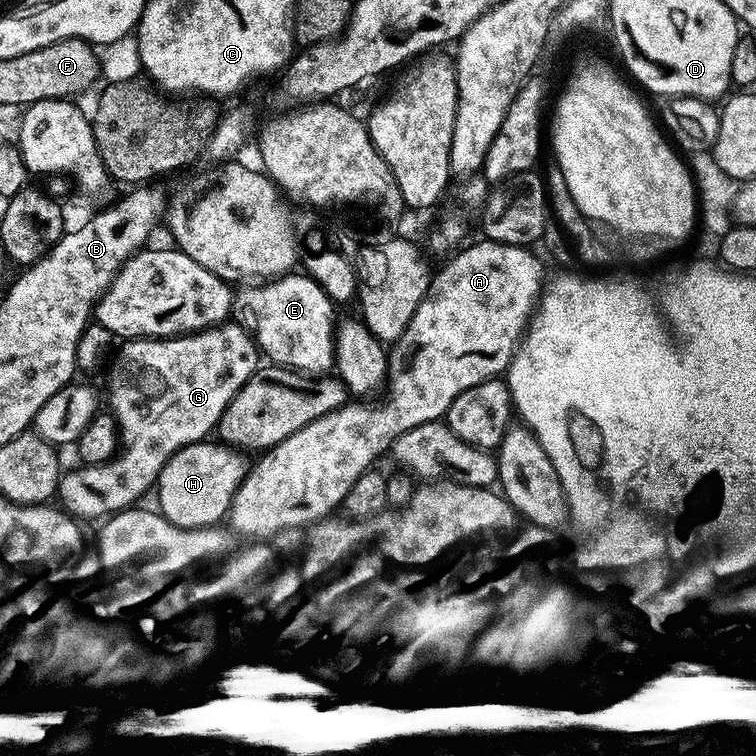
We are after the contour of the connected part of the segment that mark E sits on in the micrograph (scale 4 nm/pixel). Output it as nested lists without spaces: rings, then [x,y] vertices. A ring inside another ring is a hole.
[[[285,274],[269,279],[267,282],[256,282],[251,286],[241,287],[244,289],[235,293],[232,312],[235,319],[256,341],[256,347],[260,349],[261,353],[267,359],[268,356],[272,359],[269,361],[273,365],[281,368],[295,368],[297,372],[305,374],[324,374],[334,364],[334,320],[332,324],[334,302],[320,287],[317,280],[313,280],[307,274],[296,275]]]

